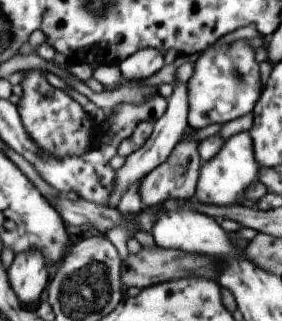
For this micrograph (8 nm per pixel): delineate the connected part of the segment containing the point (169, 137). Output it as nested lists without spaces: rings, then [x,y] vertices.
[[[179,82],[173,88],[171,95],[167,98],[167,106],[164,114],[153,122],[152,132],[150,136],[148,136],[148,139],[142,146],[130,152],[124,159],[124,164],[122,164],[118,170],[114,171],[112,187],[107,197],[107,204],[104,204],[104,207],[114,209],[124,195],[124,192],[126,192],[130,186],[142,181],[146,174],[149,174],[156,166],[159,166],[159,164],[162,164],[162,162],[166,160],[172,148],[174,148],[176,143],[180,140],[184,128],[188,126],[187,112],[188,90],[186,90],[186,82]]]

